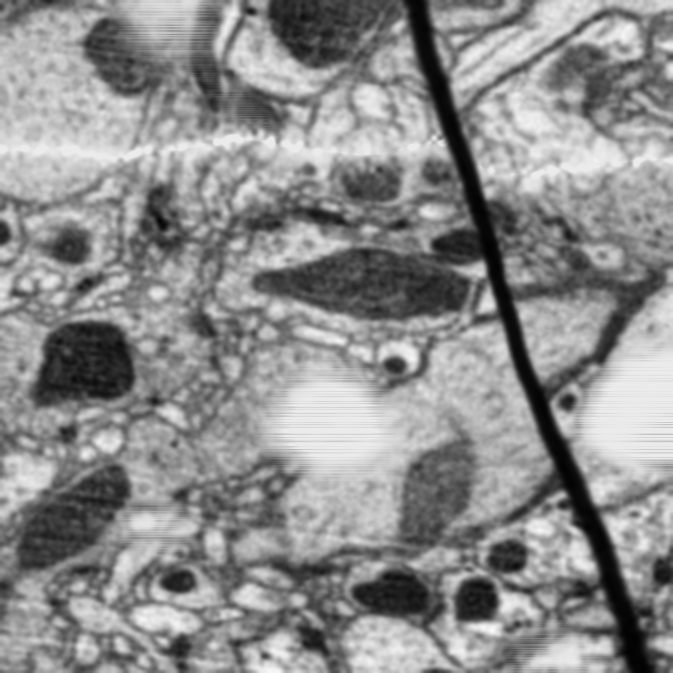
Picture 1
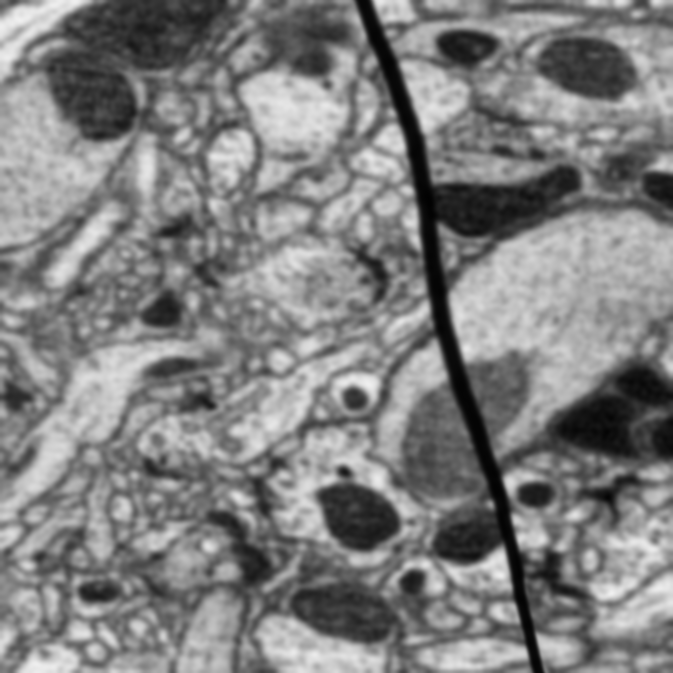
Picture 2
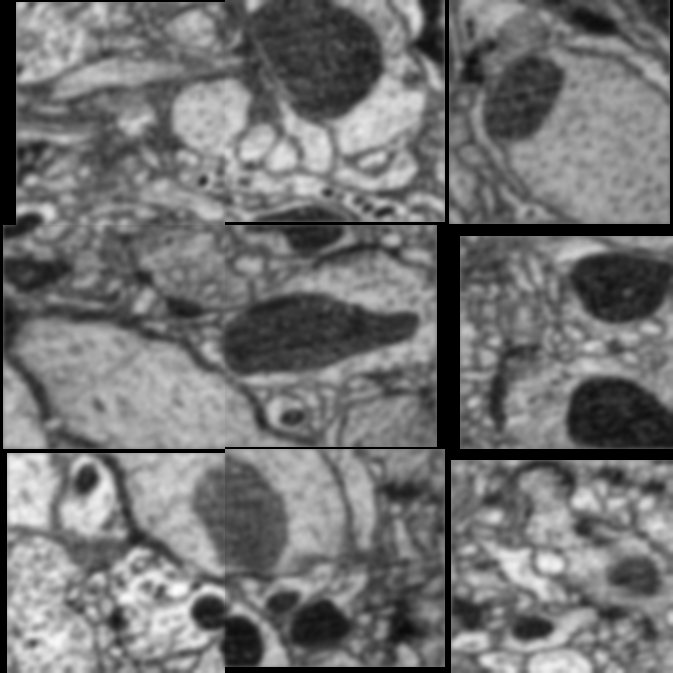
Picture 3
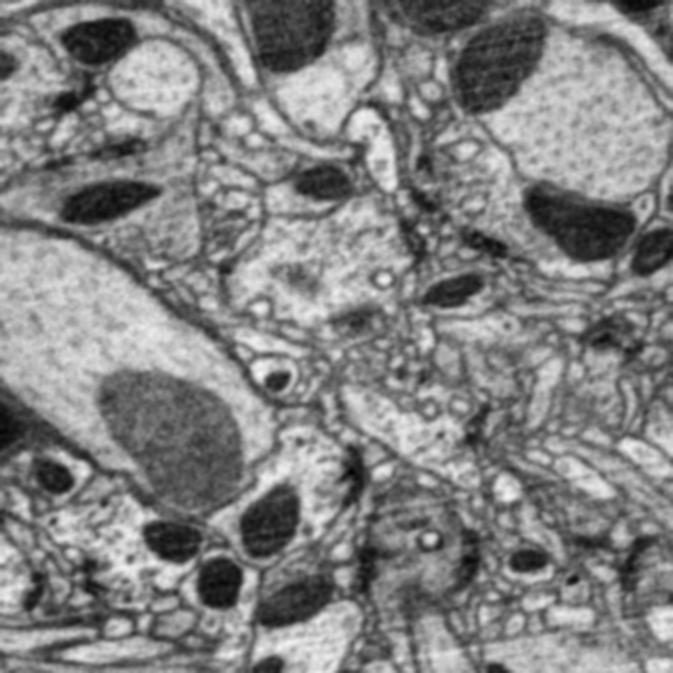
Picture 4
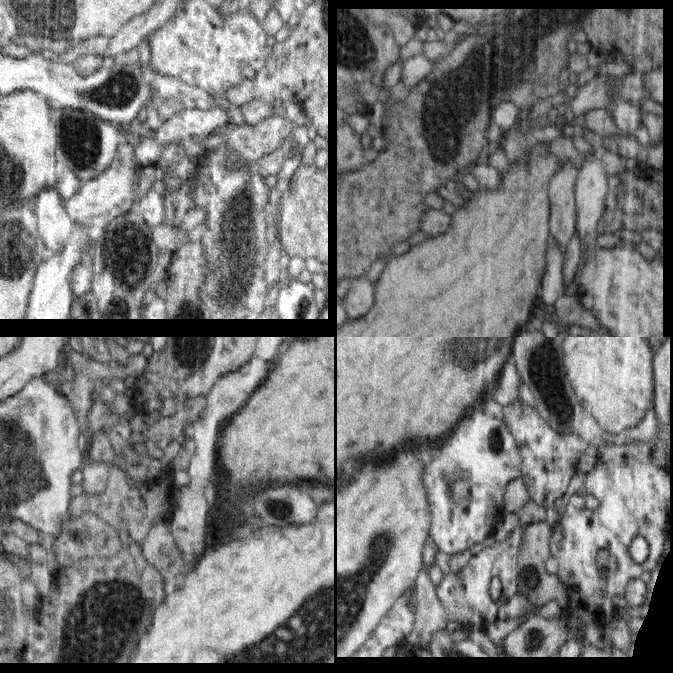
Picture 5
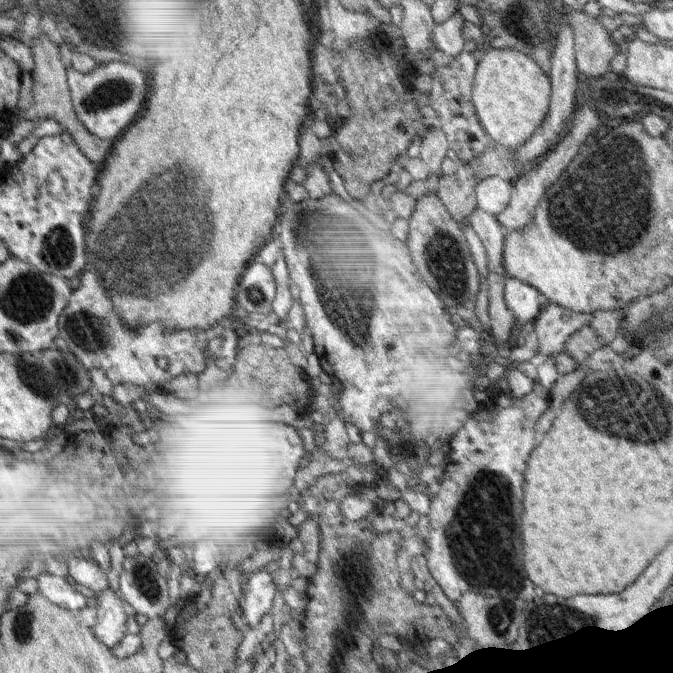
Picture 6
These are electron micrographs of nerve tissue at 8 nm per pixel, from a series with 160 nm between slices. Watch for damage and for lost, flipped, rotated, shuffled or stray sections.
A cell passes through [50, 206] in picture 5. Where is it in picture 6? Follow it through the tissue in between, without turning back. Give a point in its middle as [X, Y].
[491, 194]

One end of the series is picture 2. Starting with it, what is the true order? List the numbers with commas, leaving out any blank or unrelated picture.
2, 4, 6, 3, 1, 5

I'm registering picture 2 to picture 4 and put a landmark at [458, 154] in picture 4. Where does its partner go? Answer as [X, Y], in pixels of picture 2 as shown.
[141, 182]

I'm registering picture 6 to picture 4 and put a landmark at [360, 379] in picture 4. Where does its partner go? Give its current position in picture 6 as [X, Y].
[274, 374]

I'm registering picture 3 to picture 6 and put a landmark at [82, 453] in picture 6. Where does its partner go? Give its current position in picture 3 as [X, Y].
[404, 630]

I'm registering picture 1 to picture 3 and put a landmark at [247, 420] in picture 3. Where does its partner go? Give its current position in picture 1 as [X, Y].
[436, 370]

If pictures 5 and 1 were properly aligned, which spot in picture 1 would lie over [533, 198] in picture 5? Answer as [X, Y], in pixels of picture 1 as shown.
[215, 566]

